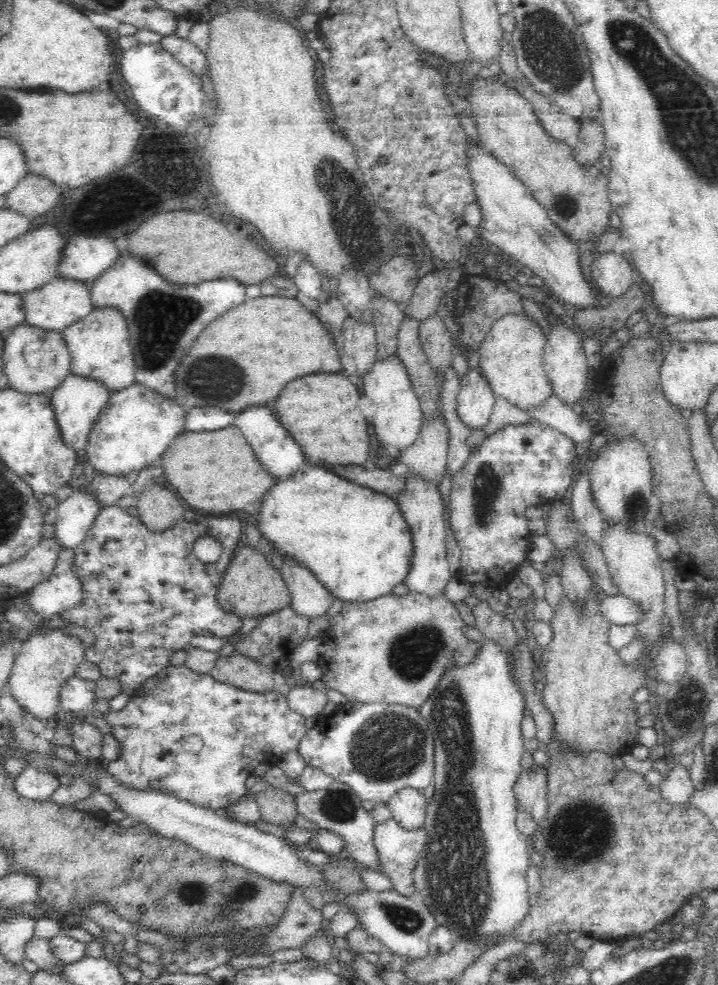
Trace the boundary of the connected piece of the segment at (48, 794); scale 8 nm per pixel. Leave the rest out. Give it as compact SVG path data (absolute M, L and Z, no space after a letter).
M34 765L24 767L22 771L19 771L19 775L15 777L17 794L28 800L38 800L40 802L49 800L60 785L58 777L54 773L40 771Z

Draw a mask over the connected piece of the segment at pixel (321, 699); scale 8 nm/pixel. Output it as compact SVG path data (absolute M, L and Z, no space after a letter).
M311 684L296 685L285 689L285 693L290 709L300 713L310 722L330 708L326 690L318 690Z

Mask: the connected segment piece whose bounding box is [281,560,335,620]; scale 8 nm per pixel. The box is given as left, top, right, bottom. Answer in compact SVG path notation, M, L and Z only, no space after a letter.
M283 560L281 576L290 590L290 606L308 619L328 612L335 599L310 569L297 560Z

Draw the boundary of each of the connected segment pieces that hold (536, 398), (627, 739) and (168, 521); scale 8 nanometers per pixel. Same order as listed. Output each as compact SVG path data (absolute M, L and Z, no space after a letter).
M526 313L505 314L492 324L478 351L480 371L488 379L495 397L502 396L526 412L531 406L541 406L552 394L550 379L543 367L546 339L542 326Z
M589 592L584 604L573 604L566 595L553 608L553 637L542 650L546 676L540 687L544 705L554 717L554 737L572 751L602 751L622 755L636 745L638 726L632 695L648 682L649 660L640 657L628 666L608 643L610 621L600 611L601 601Z
M153 484L137 499L137 516L151 532L164 532L184 518L186 506L167 484Z

